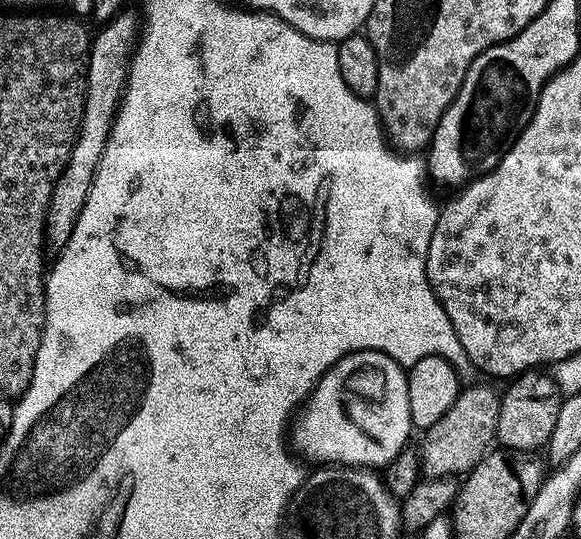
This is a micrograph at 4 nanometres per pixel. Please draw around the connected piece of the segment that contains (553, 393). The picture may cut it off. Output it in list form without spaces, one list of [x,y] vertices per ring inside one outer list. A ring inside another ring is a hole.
[[[529,371],[527,373],[519,373],[517,377],[513,377],[507,382],[508,390],[503,390],[503,392],[500,393],[500,406],[498,407],[498,427],[496,428],[496,441],[499,442],[499,444],[503,446],[505,450],[515,451],[517,454],[520,455],[528,455],[531,454],[533,451],[538,451],[534,449],[543,450],[545,446],[547,446],[548,440],[550,439],[550,435],[554,431],[554,423],[558,419],[558,411],[560,410],[562,394],[560,388],[556,386],[555,380],[553,380],[553,378],[549,376],[549,374],[547,377],[547,375],[544,373],[547,372]]]

